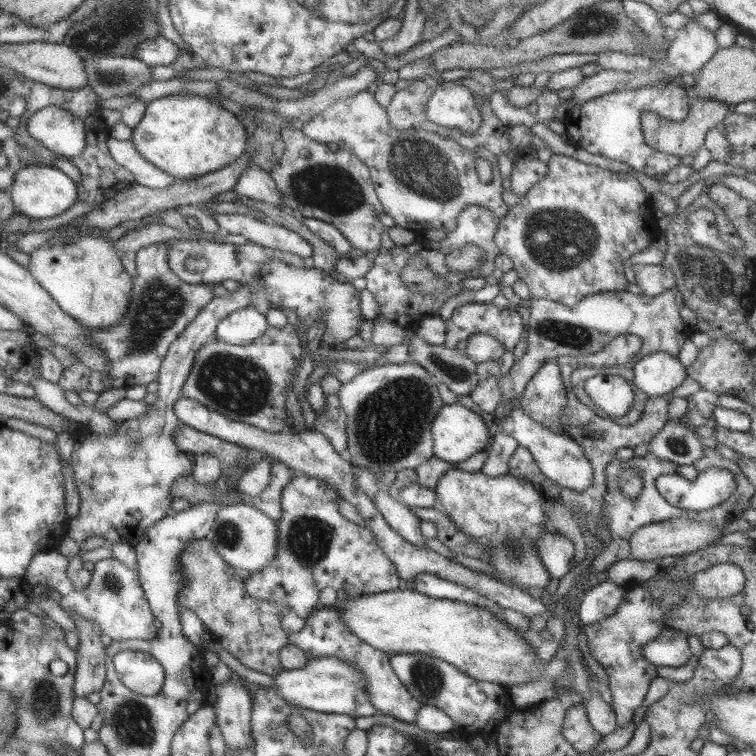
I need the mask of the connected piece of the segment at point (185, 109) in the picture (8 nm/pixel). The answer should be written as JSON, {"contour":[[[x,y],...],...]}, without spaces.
{"contour":[[[182,91],[149,102],[148,108],[144,110],[144,116],[134,126],[131,140],[134,147],[148,162],[152,162],[153,166],[172,174],[179,182],[179,179],[203,177],[236,162],[245,152],[247,129],[235,113],[228,111],[226,107],[216,103],[212,98]]]}

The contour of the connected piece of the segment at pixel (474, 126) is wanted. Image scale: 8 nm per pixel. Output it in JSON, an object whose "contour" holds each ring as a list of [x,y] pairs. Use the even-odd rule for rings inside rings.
{"contour":[[[458,80],[439,84],[426,107],[432,123],[458,130],[462,135],[479,132],[481,112],[473,108],[473,91]]]}

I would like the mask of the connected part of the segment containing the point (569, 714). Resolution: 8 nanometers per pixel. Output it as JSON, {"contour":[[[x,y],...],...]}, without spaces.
{"contour":[[[580,704],[567,708],[562,719],[561,734],[577,750],[578,754],[590,753],[603,738],[592,727],[587,710]]]}

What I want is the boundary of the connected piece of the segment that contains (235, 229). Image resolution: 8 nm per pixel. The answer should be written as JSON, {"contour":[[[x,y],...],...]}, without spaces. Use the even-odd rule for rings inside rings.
{"contour":[[[216,213],[213,218],[224,234],[242,234],[249,242],[282,252],[292,252],[302,258],[314,254],[313,246],[305,238],[284,226],[261,222],[252,215]]]}

